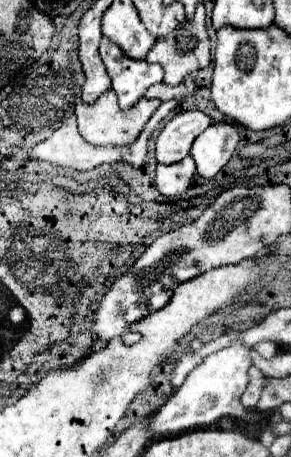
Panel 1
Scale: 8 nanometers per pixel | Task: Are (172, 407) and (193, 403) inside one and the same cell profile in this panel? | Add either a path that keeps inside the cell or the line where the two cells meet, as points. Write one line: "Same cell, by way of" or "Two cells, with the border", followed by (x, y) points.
Same cell, by way of (181, 403)

